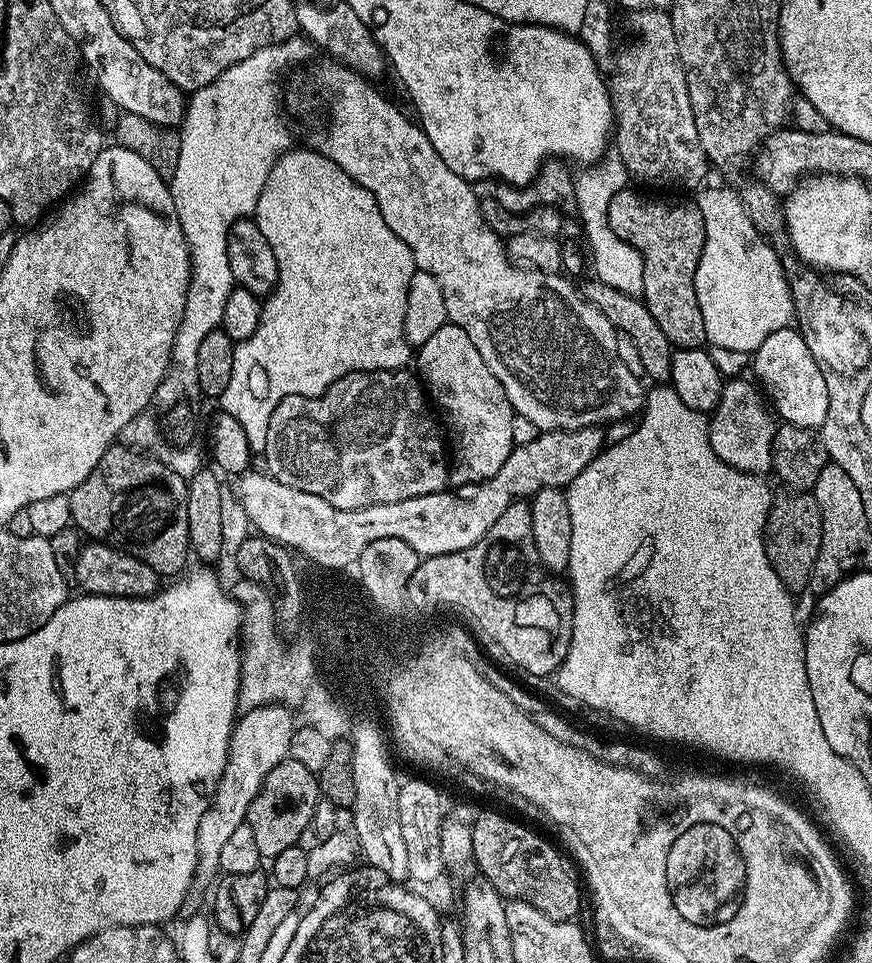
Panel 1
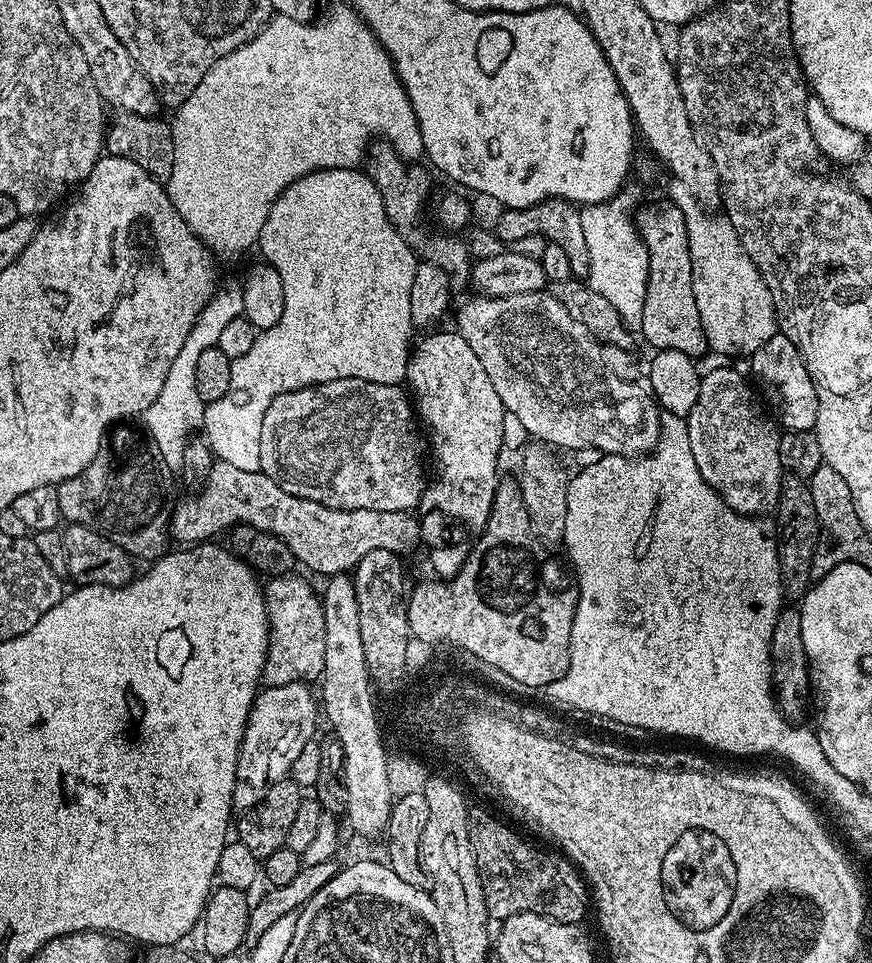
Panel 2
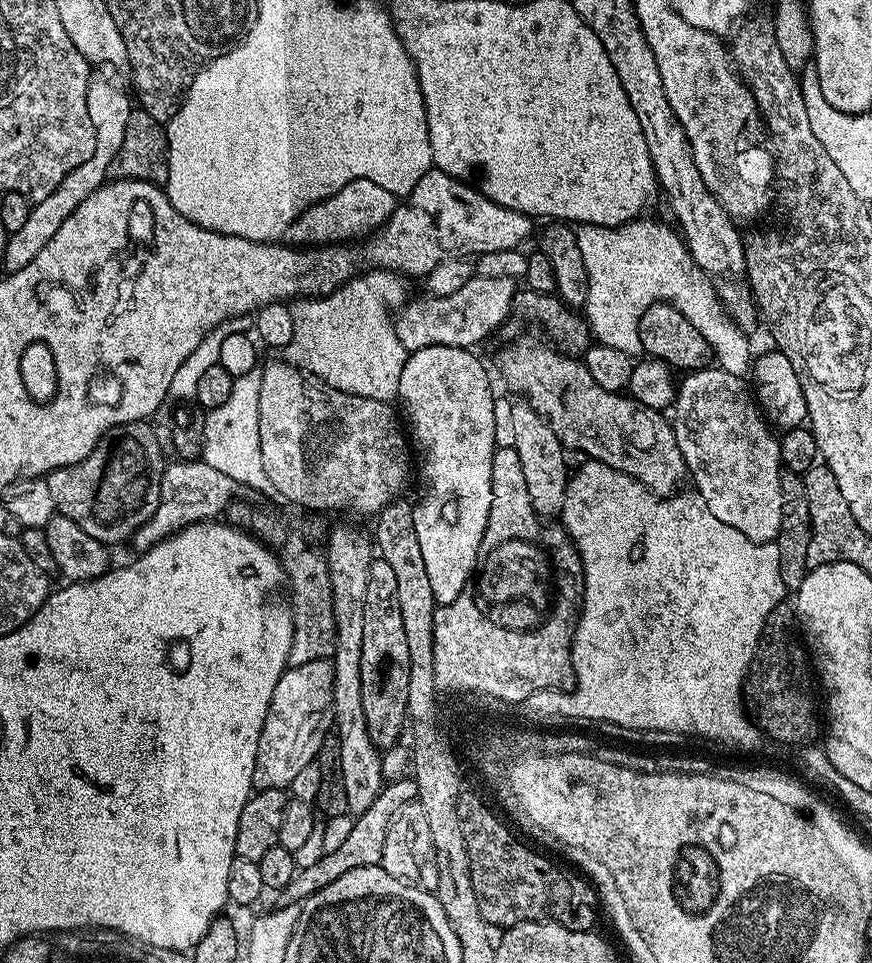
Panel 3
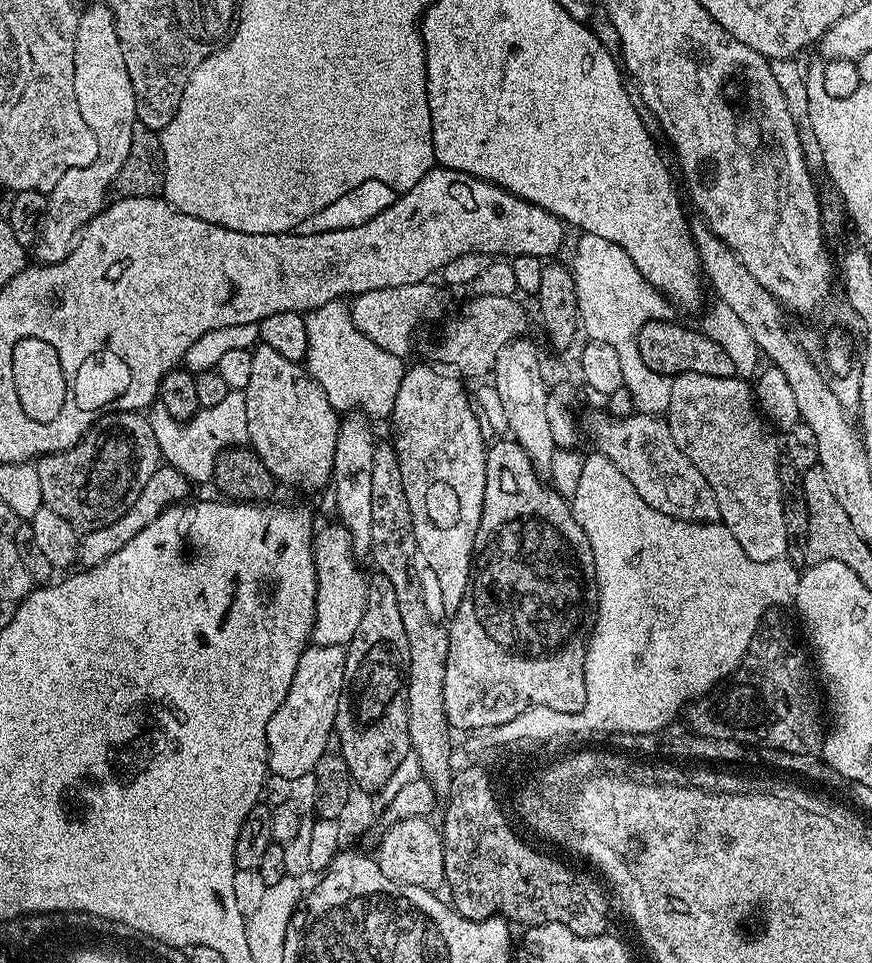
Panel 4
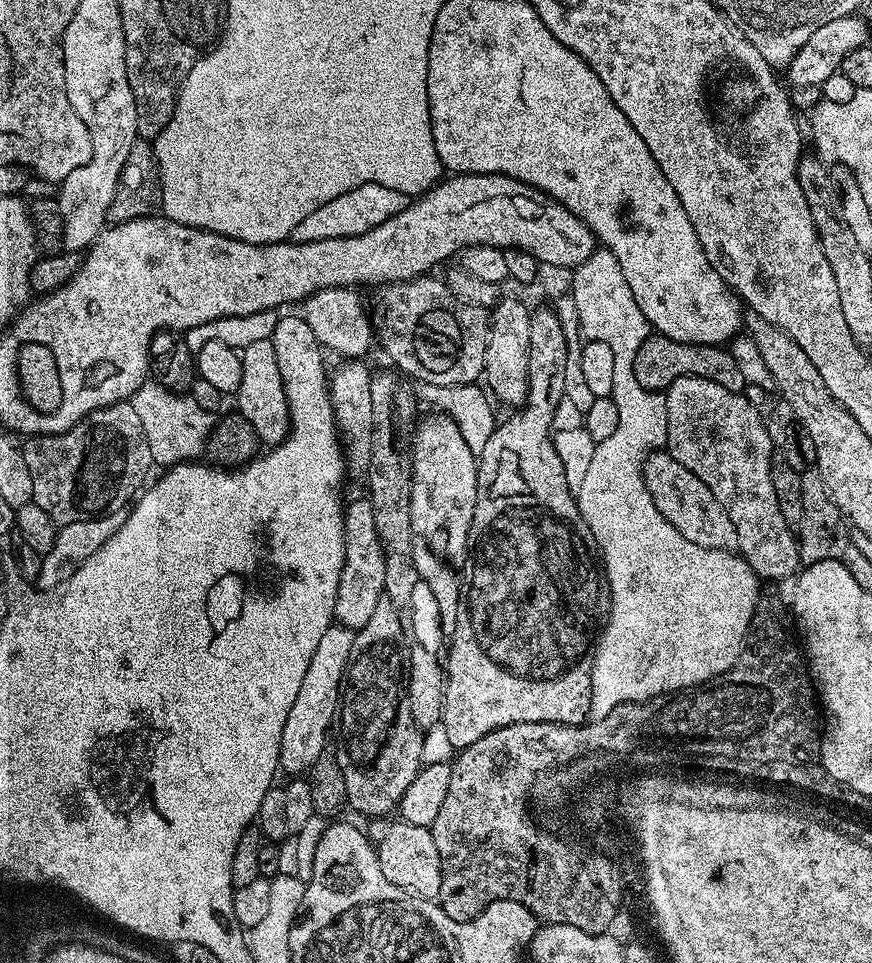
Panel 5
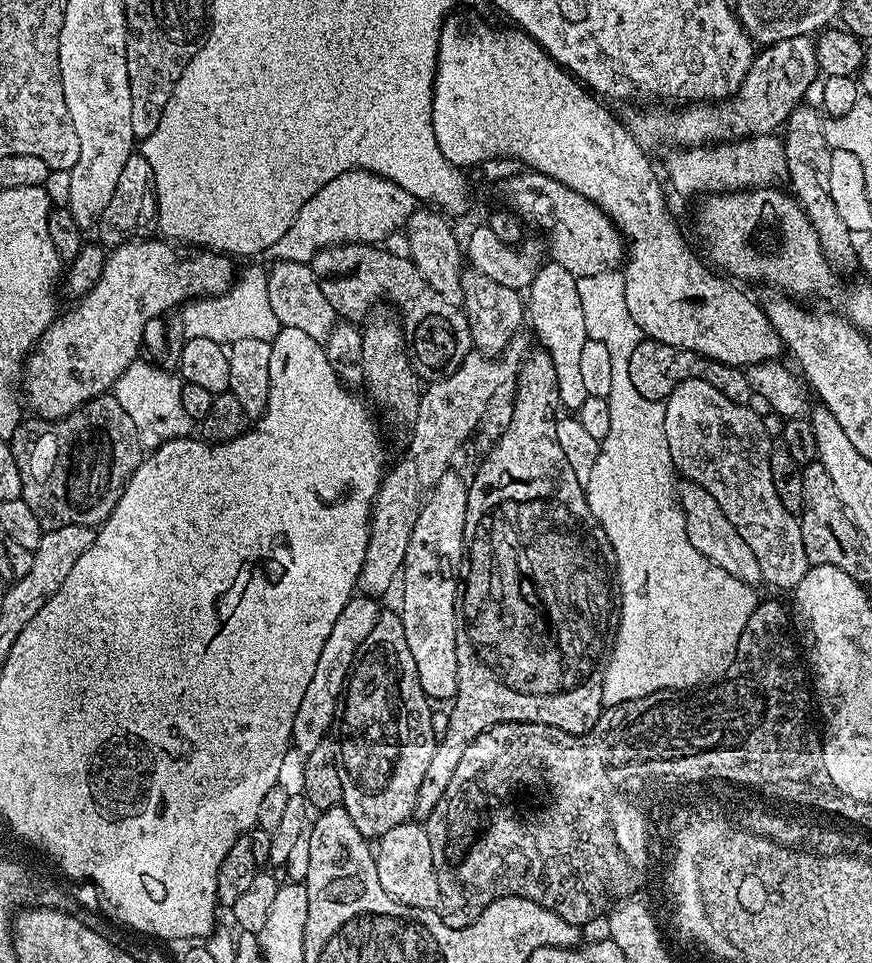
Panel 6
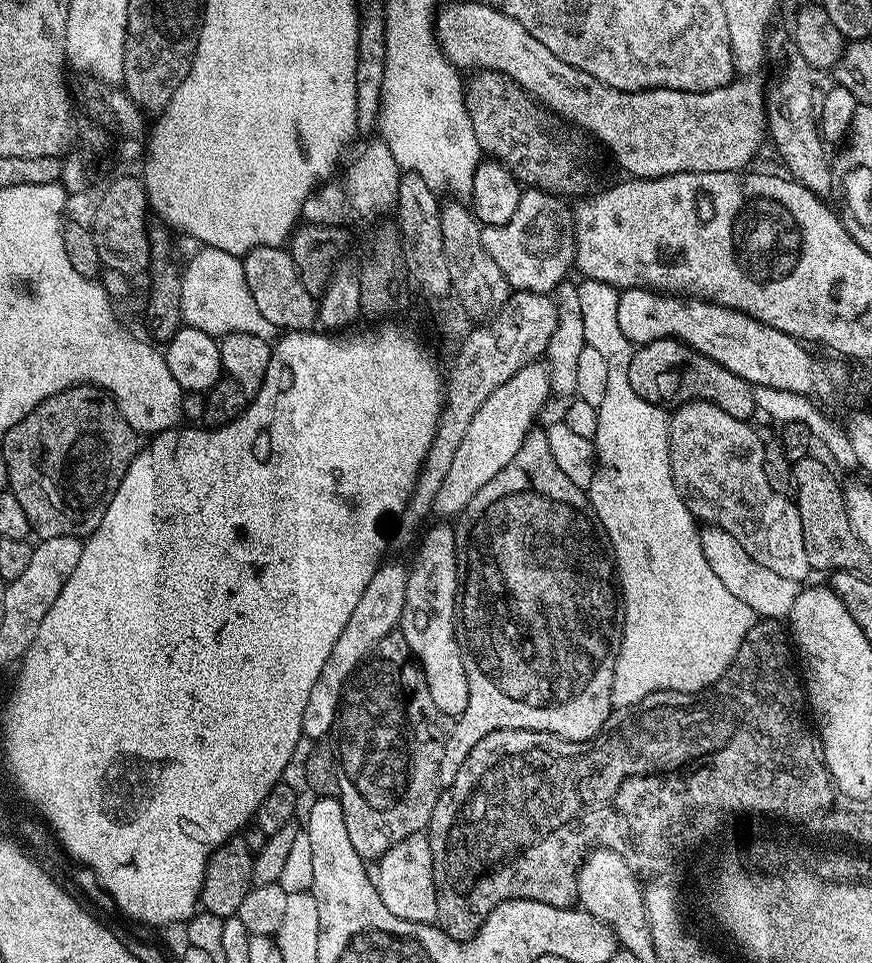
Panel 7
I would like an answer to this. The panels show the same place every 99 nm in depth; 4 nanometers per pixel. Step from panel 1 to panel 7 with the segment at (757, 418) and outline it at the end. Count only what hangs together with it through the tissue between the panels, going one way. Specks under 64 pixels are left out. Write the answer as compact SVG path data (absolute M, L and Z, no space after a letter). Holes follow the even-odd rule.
M692 400L679 405L668 421L668 445L674 482L684 493L688 508L697 521L726 530L738 538L746 554L766 566L766 570L774 570L774 574L782 574L782 578L804 582L810 575L810 569L806 558L806 542L802 542L802 518L795 503L770 486L764 465L764 440L752 426L749 421L734 418L726 414L726 410L705 400Z

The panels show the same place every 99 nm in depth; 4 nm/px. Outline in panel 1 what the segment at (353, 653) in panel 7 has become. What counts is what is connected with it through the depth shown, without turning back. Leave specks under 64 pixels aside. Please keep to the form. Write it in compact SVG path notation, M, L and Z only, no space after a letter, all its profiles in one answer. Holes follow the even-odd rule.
M283 704L258 706L254 710L244 712L232 725L232 737L228 747L226 766L222 770L222 778L218 782L215 794L210 797L208 812L202 814L202 822L198 822L198 842L196 843L197 877L217 875L222 846L226 846L230 834L234 834L234 830L238 830L238 826L242 826L247 821L250 806L254 802L258 790L262 790L262 782L266 782L266 774L270 774L270 770L274 770L274 766L278 766L278 762L289 759L291 736L296 732L297 727L298 720L293 709Z

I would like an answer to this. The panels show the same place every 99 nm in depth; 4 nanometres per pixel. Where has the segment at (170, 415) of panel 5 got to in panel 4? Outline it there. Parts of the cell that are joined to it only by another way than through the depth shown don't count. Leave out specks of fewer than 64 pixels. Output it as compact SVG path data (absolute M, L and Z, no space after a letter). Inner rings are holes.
M240 390L228 391L226 398L212 409L201 408L193 420L181 422L170 418L163 406L153 407L147 413L147 418L150 430L154 430L163 463L178 470L193 485L209 483L212 480L214 466L223 452L248 444L246 398Z

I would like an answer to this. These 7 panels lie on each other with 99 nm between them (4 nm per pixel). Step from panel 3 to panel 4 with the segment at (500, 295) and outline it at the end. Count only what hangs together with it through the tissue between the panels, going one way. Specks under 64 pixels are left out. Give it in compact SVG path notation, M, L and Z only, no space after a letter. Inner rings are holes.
M432 282L398 286L386 290L370 290L351 301L350 311L354 326L370 342L382 346L390 354L404 358L412 348L412 335L420 328L420 323L436 308L436 288Z

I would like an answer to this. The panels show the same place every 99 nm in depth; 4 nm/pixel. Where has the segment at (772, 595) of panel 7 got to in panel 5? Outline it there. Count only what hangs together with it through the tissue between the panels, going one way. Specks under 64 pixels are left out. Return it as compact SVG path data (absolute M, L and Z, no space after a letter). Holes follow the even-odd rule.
M656 450L644 457L644 485L654 502L658 506L658 514L666 518L686 538L686 542L694 542L694 546L703 548L723 548L732 550L736 548L738 533L734 531L734 522L722 510L718 498L710 494L710 486L702 482L682 462L678 462L667 450Z

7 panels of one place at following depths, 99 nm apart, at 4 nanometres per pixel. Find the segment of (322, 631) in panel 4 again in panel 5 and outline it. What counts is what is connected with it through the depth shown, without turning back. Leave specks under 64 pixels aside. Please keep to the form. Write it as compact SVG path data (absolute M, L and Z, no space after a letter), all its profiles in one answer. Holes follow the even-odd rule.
M349 499L344 510L344 565L340 571L336 595L335 619L343 627L353 630L366 626L378 602L385 599L384 587L386 586L384 544L378 538L378 530L374 526L371 499L363 499Z

